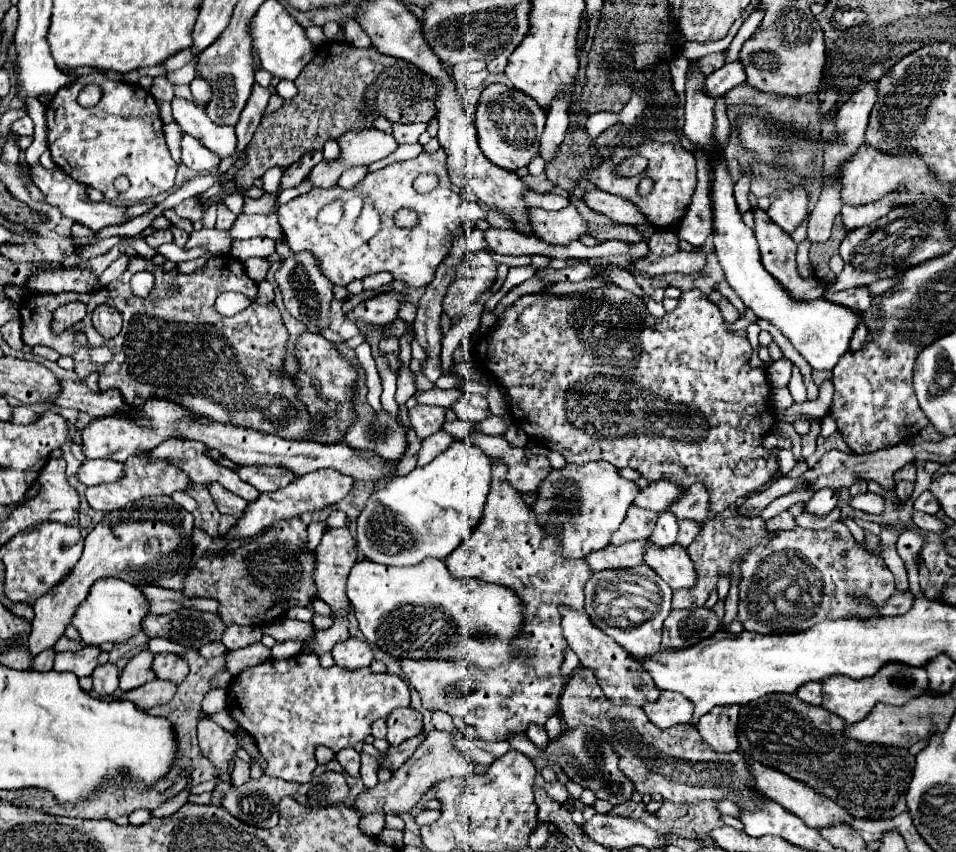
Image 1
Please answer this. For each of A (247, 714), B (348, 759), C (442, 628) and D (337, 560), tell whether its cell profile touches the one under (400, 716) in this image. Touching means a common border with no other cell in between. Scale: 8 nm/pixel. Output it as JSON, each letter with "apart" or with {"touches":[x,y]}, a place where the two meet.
{"A":{"touches":[397,708]},"B":"apart","C":"apart","D":"apart"}

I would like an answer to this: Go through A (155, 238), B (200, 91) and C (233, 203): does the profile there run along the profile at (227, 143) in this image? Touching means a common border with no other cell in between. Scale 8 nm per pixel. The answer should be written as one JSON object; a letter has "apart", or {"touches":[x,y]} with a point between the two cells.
{"A":"apart","B":{"touches":[199,104]},"C":"apart"}

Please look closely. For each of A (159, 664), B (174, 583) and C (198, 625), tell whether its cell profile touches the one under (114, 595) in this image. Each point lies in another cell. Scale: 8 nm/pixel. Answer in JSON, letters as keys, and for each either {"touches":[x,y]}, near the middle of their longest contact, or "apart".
{"A":"apart","B":{"touches":[102,579]},"C":{"touches":[143,620]}}

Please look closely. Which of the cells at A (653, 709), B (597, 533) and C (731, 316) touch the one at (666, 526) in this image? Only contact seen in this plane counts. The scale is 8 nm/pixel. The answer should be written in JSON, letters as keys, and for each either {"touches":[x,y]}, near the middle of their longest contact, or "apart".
{"A":"apart","B":"apart","C":"apart"}

